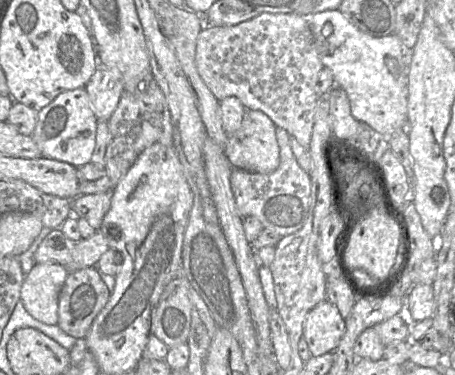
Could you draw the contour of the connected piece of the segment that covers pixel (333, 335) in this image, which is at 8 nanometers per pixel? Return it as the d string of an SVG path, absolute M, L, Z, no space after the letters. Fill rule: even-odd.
M327 299L317 304L304 321L303 338L311 356L333 352L345 331L345 319L338 308Z

